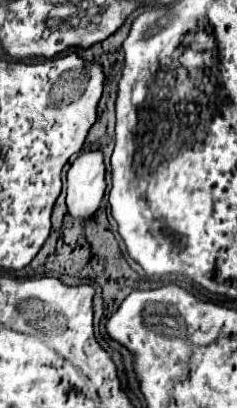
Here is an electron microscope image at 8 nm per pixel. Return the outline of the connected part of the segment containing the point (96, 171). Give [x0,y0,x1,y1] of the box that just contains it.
[66,149,106,219]

